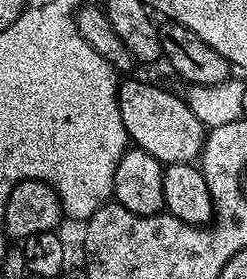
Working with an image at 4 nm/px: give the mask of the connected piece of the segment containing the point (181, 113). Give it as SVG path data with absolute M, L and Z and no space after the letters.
M123 80L118 86L120 115L124 119L126 136L137 148L148 151L163 166L176 163L194 163L201 158L202 144L206 142L207 130L192 115L188 103L181 96L169 93L158 85L146 81Z

